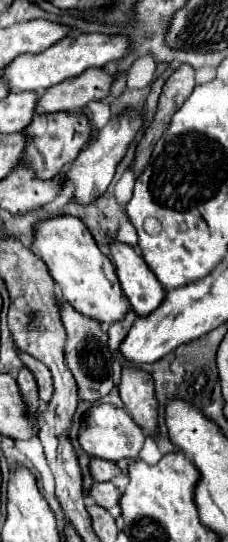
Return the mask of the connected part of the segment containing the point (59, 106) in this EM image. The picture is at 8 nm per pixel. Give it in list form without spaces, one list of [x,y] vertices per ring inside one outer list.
[[[92,67],[78,75],[76,79],[68,79],[50,87],[40,95],[38,113],[56,113],[56,111],[78,111],[86,107],[90,101],[100,101],[110,95],[114,77],[104,69]]]

